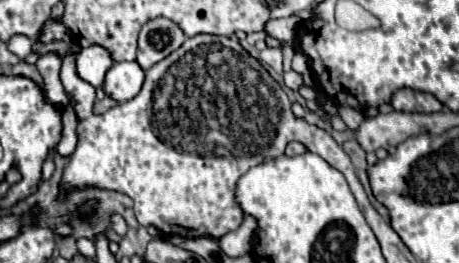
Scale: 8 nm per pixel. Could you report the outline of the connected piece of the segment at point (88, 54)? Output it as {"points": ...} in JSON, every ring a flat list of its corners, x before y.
{"points":[[91,45,87,49,81,49,81,53,75,57,75,67,77,67,77,75,91,83,93,87,101,87,107,69,113,65,109,53,99,47,99,45]]}

